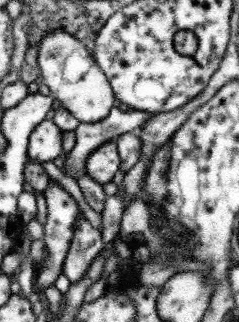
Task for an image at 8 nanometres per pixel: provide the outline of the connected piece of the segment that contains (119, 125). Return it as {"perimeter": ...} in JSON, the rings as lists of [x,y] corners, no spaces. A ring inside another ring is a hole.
{"perimeter":[[[112,107],[105,119],[96,123],[79,123],[72,131],[75,142],[73,148],[65,155],[61,171],[65,176],[76,178],[85,170],[85,159],[103,143],[114,140],[125,132],[139,134],[143,123],[149,119],[149,112],[135,109],[121,111]]]}

